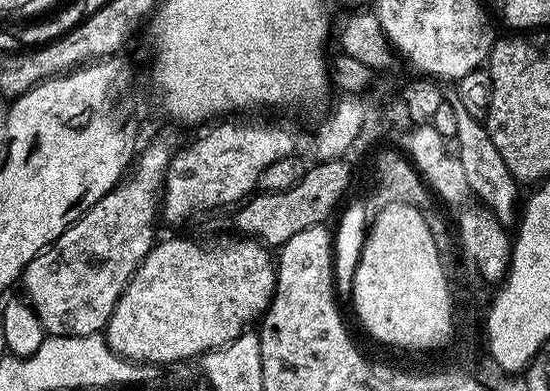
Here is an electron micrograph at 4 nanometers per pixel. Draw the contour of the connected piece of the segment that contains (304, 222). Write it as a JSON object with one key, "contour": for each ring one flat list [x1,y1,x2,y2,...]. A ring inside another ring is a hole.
{"contour":[[343,158,315,162,316,165,311,164,292,189,284,193,261,192,247,198,236,215,240,220,239,232,248,237,254,236,267,246,281,247,301,230,325,224,352,179,346,162]]}

